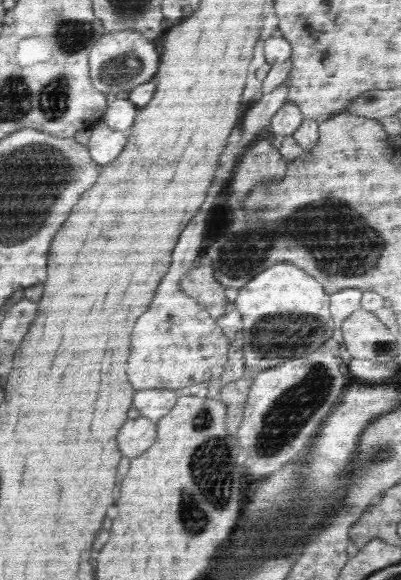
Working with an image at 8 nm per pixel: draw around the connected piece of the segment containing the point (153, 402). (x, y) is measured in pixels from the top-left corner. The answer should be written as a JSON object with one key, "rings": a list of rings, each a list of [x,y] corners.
{"rings":[[[198,386],[182,389],[148,389],[134,395],[132,407],[139,410],[140,415],[156,424],[174,407],[179,397],[197,393],[200,393]]]}

